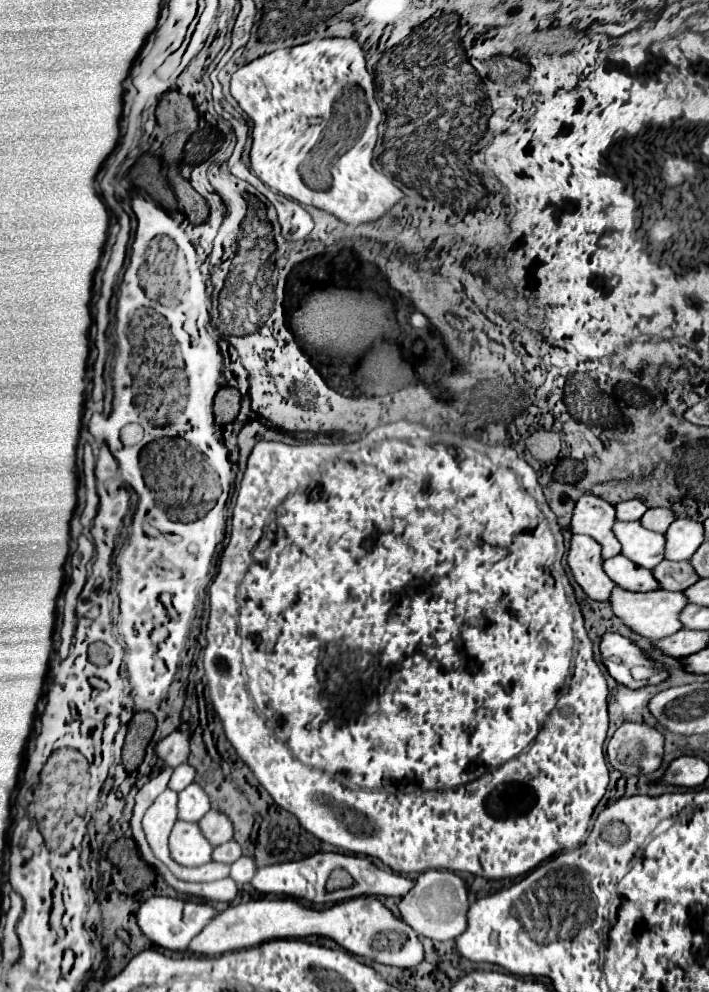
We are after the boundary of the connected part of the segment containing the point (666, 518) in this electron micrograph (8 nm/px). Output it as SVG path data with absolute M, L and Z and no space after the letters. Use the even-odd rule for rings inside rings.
M648 508L644 512L644 516L640 518L644 528L650 528L650 530L662 532L662 534L668 530L672 520L676 520L676 512L672 508Z

